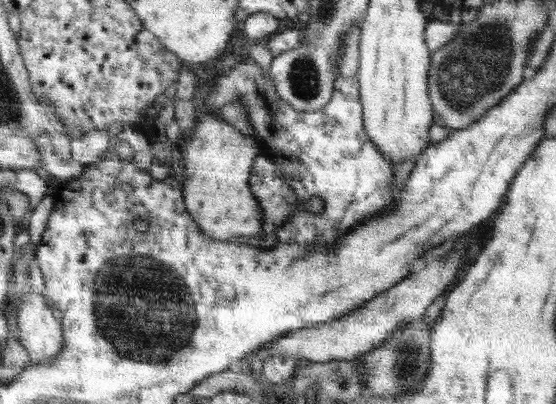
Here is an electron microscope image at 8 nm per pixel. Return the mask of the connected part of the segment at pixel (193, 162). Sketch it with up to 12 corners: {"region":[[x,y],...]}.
{"region":[[204,115],[184,153],[184,201],[210,241],[260,239],[260,147]]}

